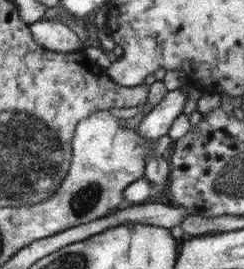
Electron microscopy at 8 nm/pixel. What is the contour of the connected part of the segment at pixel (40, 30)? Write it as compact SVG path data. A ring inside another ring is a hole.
M45 17L28 24L28 26L29 29L34 29L34 39L37 44L47 50L53 50L56 53L68 53L83 49L76 34L68 26L54 18Z

